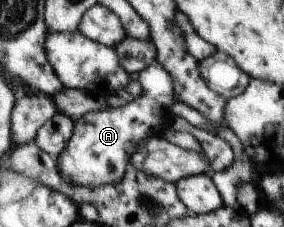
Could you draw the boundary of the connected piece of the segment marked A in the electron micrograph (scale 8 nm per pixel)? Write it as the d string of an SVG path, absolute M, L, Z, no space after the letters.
M157 61L138 75L142 93L124 107L109 107L83 114L73 123L74 134L64 152L58 157L57 167L61 177L71 184L99 187L120 182L131 167L131 152L149 138L170 131L174 116L169 107L177 100L174 81L170 73Z

